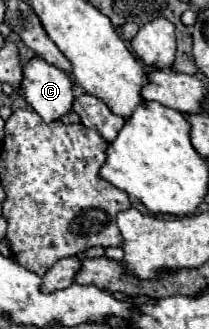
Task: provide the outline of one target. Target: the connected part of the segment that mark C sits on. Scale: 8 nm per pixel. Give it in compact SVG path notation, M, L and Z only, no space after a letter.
M34 57L24 65L22 95L46 123L52 123L72 111L74 83L66 71Z

